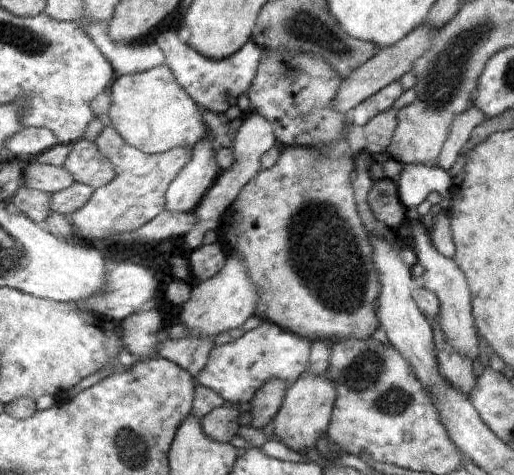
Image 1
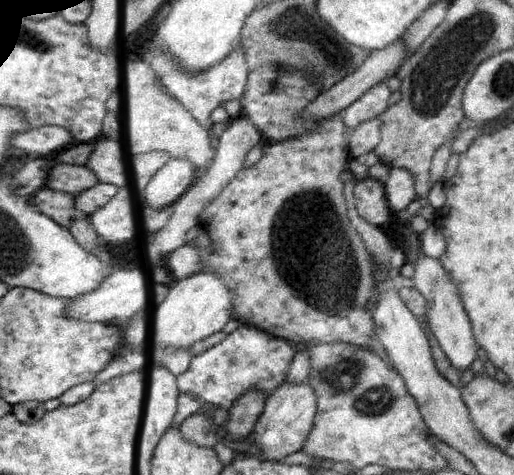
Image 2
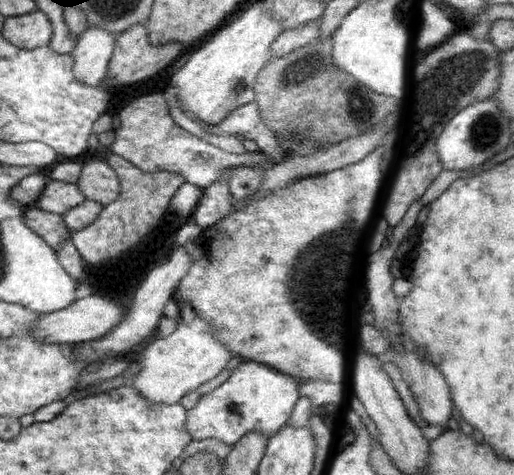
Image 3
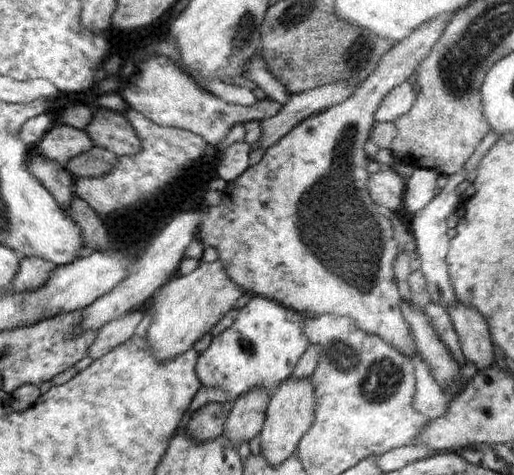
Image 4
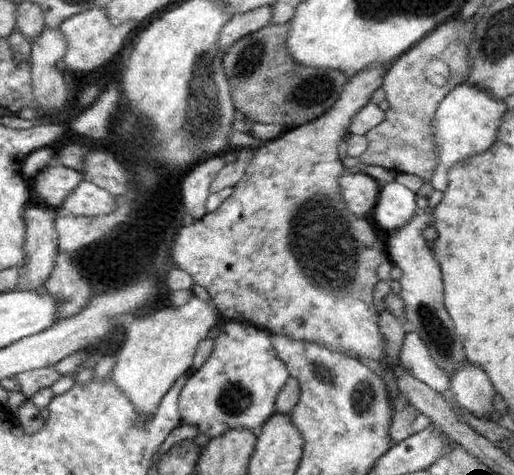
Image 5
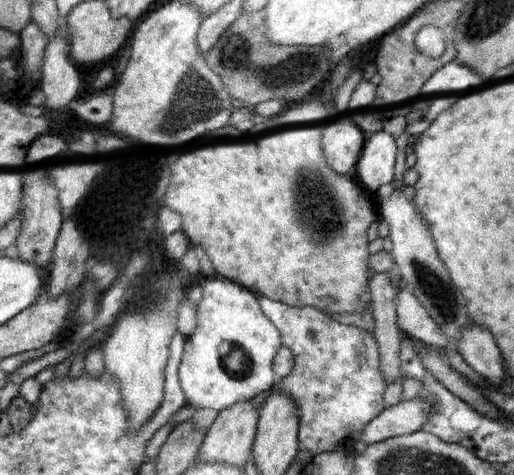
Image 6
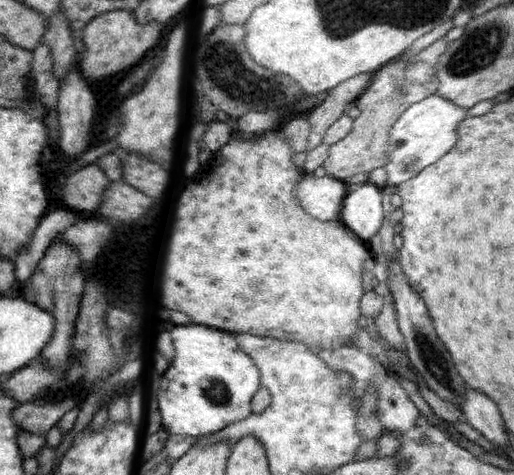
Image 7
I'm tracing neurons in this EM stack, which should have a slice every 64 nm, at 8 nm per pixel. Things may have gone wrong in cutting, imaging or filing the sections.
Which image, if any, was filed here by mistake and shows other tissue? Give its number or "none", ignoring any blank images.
none

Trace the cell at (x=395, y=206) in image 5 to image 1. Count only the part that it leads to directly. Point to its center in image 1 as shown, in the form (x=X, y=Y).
(x=417, y=181)

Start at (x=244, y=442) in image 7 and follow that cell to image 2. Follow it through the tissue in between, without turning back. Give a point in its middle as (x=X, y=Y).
(x=291, y=412)

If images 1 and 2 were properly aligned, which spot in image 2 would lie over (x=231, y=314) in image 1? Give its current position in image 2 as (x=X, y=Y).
(x=216, y=314)

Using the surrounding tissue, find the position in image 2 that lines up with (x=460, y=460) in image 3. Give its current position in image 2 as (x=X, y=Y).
(x=488, y=410)

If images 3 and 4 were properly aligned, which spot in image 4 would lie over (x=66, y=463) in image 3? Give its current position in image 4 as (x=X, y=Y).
(x=80, y=423)

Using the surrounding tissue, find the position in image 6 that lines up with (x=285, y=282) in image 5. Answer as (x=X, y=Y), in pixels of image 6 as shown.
(x=281, y=245)

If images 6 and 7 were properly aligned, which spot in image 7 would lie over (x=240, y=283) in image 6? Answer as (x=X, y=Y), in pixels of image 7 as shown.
(x=221, y=327)

